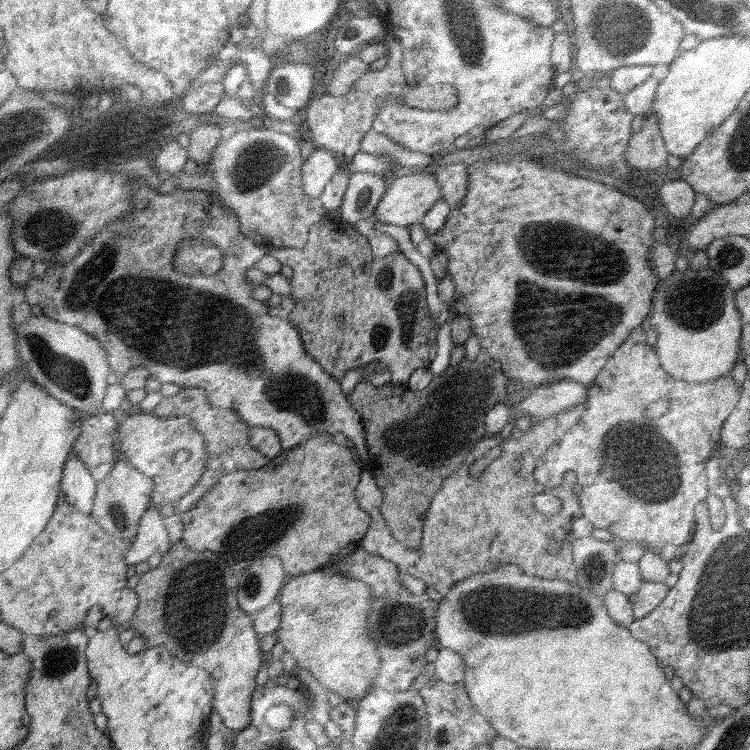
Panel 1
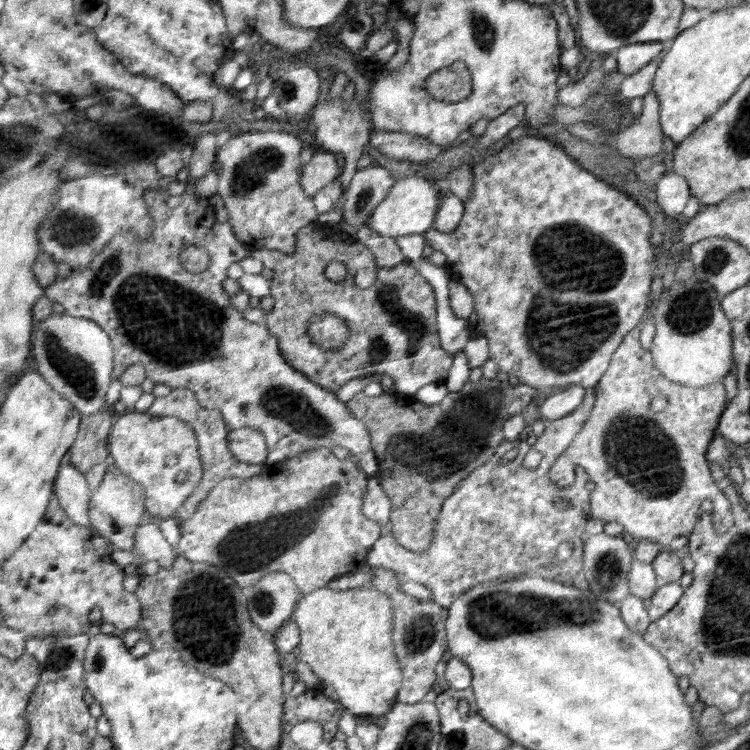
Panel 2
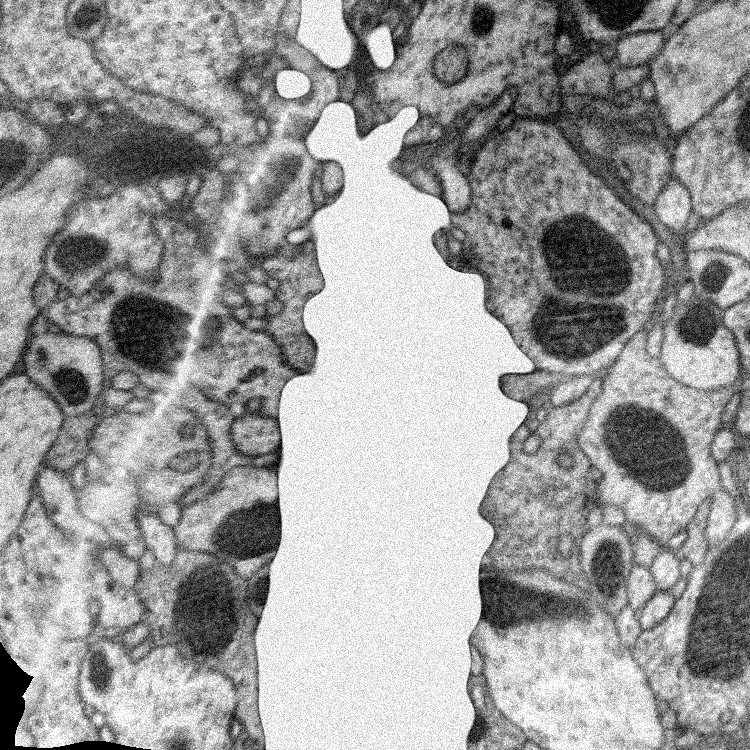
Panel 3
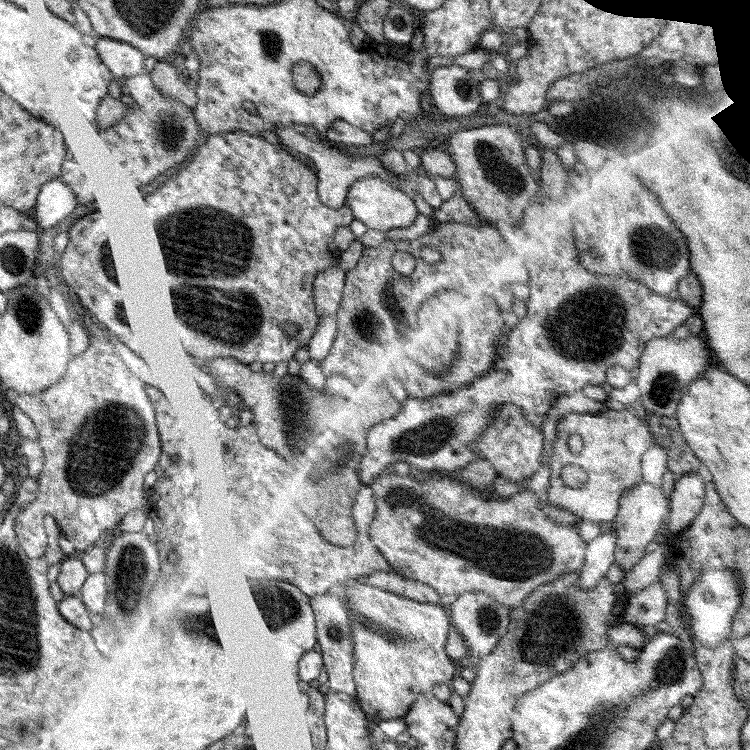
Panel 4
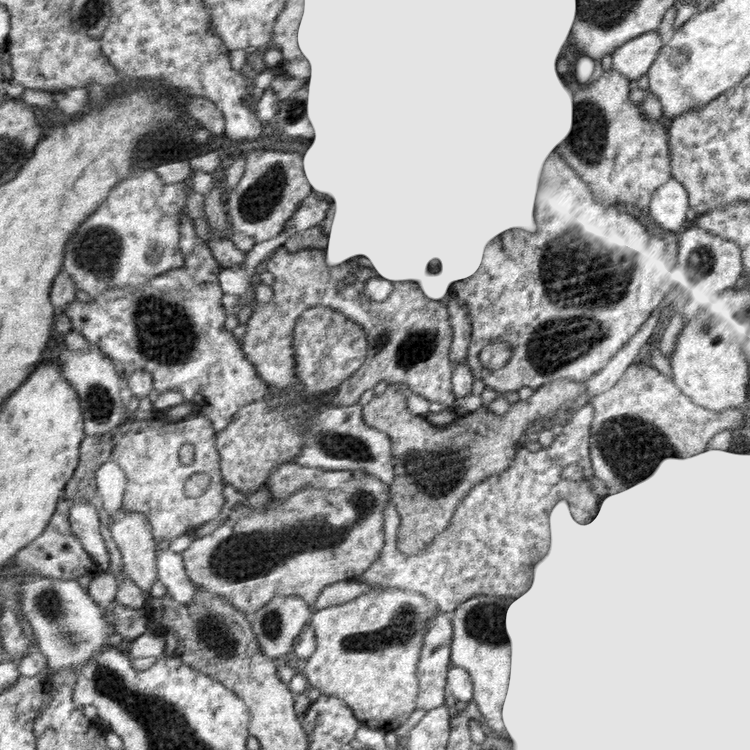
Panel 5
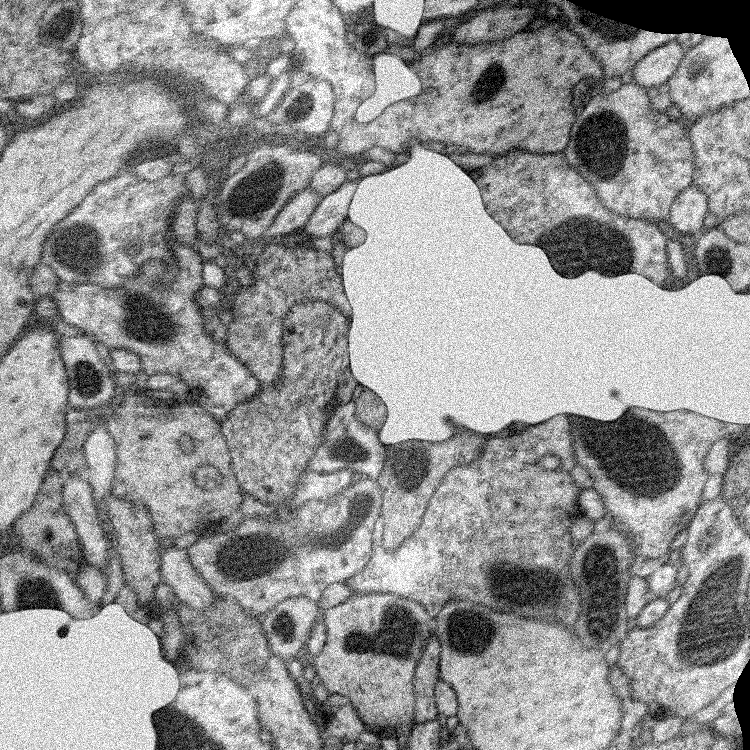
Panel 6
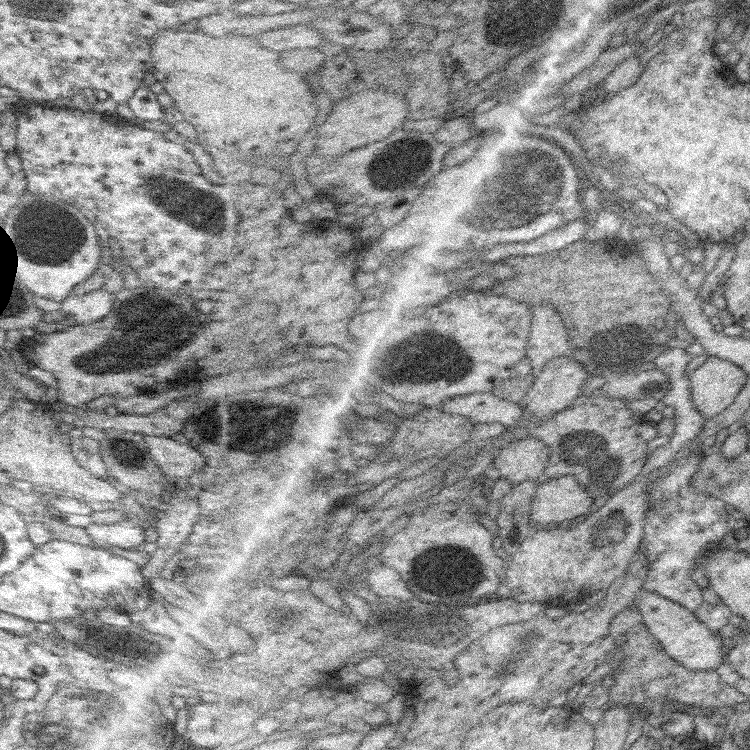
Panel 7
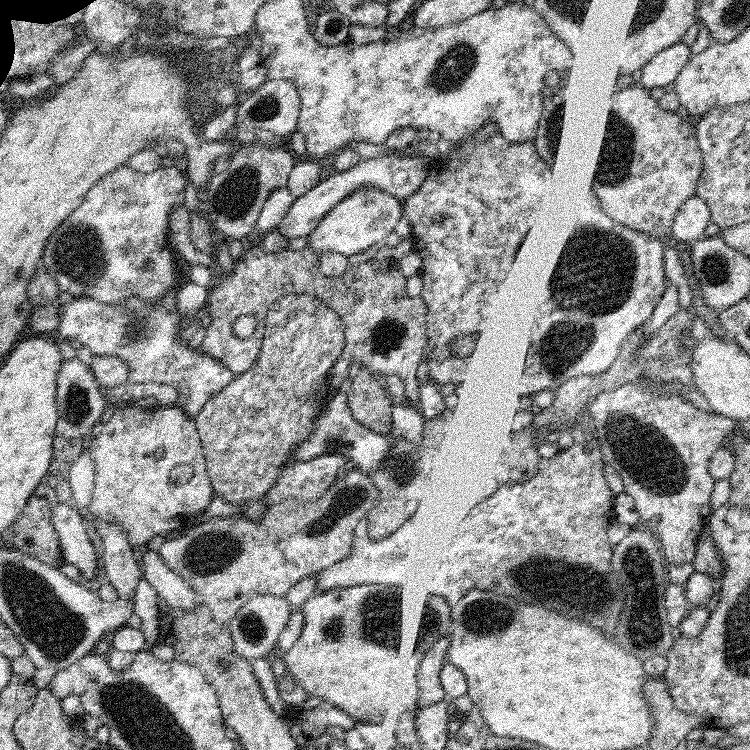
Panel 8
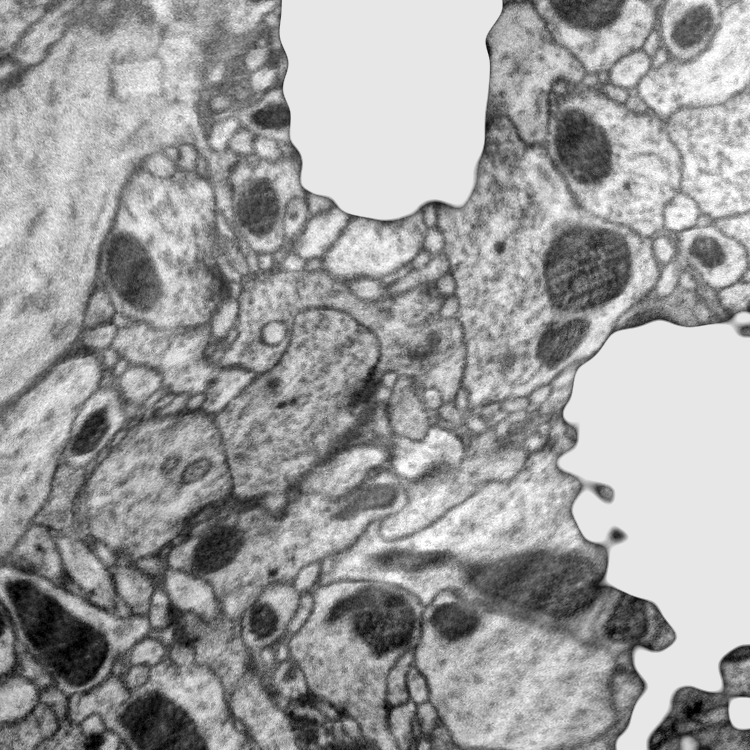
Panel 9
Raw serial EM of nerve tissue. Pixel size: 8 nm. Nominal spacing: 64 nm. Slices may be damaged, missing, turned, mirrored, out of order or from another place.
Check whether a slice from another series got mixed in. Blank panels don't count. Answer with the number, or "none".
7

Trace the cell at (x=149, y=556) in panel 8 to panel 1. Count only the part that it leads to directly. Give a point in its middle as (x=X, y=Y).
(x=151, y=538)

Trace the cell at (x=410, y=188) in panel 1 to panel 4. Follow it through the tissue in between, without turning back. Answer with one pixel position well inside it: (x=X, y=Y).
(x=378, y=206)

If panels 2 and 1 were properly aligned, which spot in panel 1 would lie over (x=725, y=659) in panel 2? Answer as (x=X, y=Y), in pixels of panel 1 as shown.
(x=708, y=657)

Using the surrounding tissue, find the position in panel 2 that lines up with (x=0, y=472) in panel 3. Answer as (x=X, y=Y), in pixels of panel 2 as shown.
(x=19, y=480)

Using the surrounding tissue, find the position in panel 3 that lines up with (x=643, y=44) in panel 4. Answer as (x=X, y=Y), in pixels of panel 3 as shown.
(x=117, y=78)

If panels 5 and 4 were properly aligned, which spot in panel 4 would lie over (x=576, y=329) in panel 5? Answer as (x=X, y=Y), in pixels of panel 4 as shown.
(x=211, y=302)

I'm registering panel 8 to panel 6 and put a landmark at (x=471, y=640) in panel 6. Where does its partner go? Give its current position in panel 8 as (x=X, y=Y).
(x=491, y=625)

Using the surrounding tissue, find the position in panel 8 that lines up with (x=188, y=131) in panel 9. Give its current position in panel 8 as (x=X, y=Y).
(x=183, y=131)

